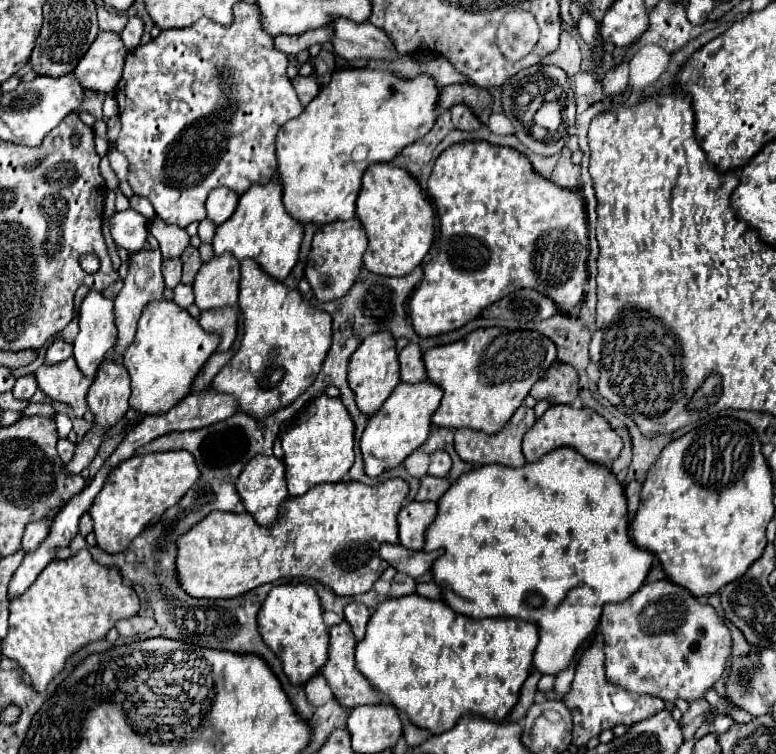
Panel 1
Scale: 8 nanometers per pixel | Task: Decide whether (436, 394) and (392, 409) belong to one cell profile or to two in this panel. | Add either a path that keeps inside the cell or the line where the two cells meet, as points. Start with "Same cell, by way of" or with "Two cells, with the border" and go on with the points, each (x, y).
Same cell, by way of (415, 392), (396, 407)

